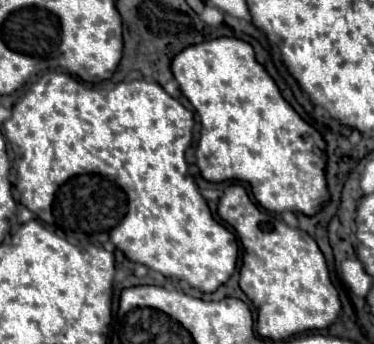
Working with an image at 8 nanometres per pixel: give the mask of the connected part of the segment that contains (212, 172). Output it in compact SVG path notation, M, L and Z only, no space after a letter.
M233 37L199 43L181 51L173 59L171 69L181 87L181 93L191 101L201 119L201 137L195 155L201 175L207 181L247 181L253 187L255 199L273 213L293 211L311 217L329 201L325 179L327 143L323 135L305 123L297 111L281 97L277 83L255 59L255 51L249 43Z

